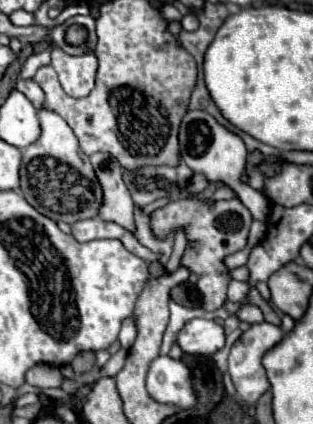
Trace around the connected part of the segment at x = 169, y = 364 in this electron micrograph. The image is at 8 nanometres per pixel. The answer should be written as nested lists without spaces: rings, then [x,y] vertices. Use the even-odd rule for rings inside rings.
[[[159,356],[151,362],[147,374],[147,392],[159,404],[171,404],[175,408],[195,406],[195,388],[191,382],[191,370],[181,360]]]

